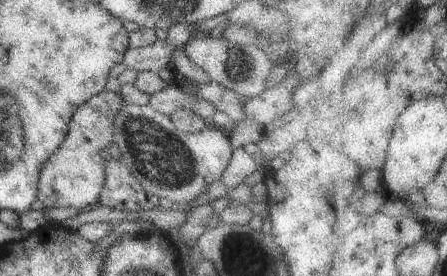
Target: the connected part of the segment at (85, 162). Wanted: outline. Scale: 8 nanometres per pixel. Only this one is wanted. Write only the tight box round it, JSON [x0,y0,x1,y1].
[36,89,123,212]

